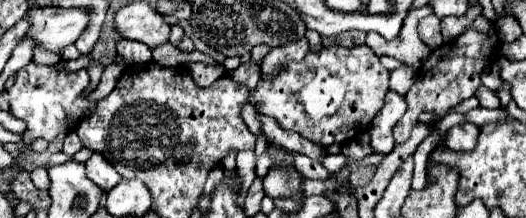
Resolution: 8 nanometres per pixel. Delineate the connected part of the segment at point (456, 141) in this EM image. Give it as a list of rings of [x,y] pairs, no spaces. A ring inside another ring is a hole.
[[[458,124],[454,128],[448,130],[448,148],[452,150],[474,150],[476,142],[478,142],[478,134],[480,134],[480,126],[476,124]]]

